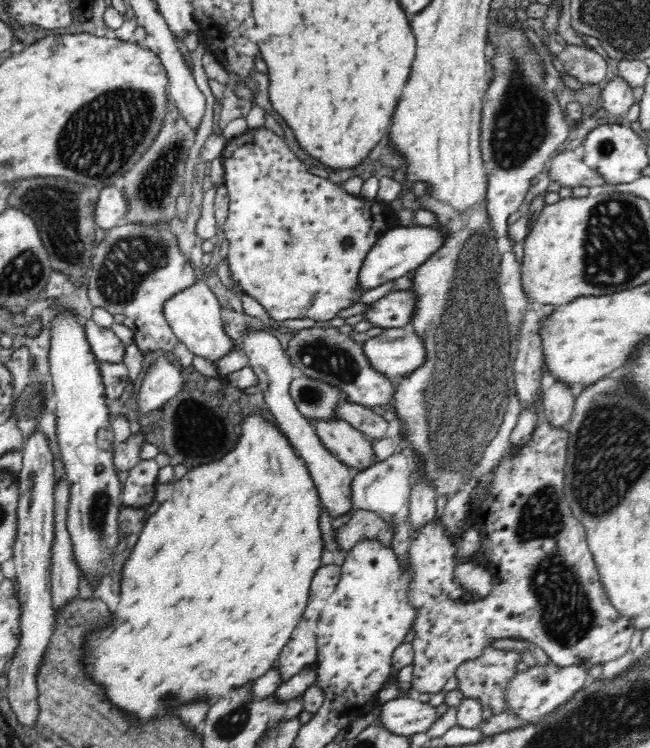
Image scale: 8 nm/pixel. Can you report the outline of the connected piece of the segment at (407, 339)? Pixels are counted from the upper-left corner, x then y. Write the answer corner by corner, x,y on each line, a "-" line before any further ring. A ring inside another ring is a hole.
408,323
384,329
361,344
362,354
374,369
389,378
408,374
424,362
425,348

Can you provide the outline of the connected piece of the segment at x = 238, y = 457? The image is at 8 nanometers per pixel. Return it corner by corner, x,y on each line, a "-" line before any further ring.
252,415
245,419
244,426
242,426
242,436
240,436
240,442
238,446
228,454
224,456
222,460
218,462
212,462
208,466
200,466
200,468
194,468
194,470
188,471
181,479
174,480
174,492
172,496
161,502
158,509
145,520
142,530
139,532
138,538
132,546
130,554
124,560
123,565
120,568
120,580
118,580
118,606
110,612
110,620
106,624
102,624
100,628
94,628
94,630
89,630
86,636
83,636
83,641
81,642
81,668
86,677
102,689
104,693
104,699
116,707
118,711
122,711
124,715
128,715
130,719
135,720
135,726
142,726
150,720
162,720
167,717
176,716
176,710
181,710
184,706
194,705
194,702
198,703
208,703
213,704
218,699
223,698
223,696
228,695
233,689
240,689
248,683
256,681
260,676
264,676
266,672
269,672
272,668
272,664
277,661
278,655
282,650
282,647
290,640
292,636
294,627
298,624
304,609
306,608
308,602
309,586
314,576
314,573
320,568
320,552
322,552
322,538
320,537
320,530
318,529
318,516
321,507
321,498
319,497
319,492
317,491
316,485
314,484
313,478
309,474
308,468
304,462
304,459
300,457
293,445
289,442
289,439
282,435
274,425
270,425
268,421
265,421
260,417
260,415

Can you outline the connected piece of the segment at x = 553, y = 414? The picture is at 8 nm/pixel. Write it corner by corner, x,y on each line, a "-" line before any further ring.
563,382
554,383
543,392
541,400
542,419
556,430
565,429
572,418
575,399
570,391
570,386

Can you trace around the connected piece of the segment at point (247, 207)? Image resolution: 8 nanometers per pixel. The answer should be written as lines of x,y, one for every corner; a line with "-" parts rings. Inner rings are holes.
265,126
248,128
248,130
242,131
242,134
238,134
238,136
227,140
220,159
224,169
223,185
230,199
228,220
223,229
224,238
228,242
226,263
230,271
230,292
232,294
238,294
238,296
248,295
250,298
254,298
258,304
262,305
262,308
268,314
268,318
271,318
277,323
292,320
293,318
330,320
331,318
335,318
334,314
336,312
342,310
342,308
349,307
352,301
356,300
363,293
356,286
356,275
359,268
362,267
362,262
364,262
368,250
370,250
370,247
382,233
396,227
396,216
392,215
390,208
377,203
375,200
364,202
359,197
348,195
344,191
343,185
334,184
328,181
328,179
324,179
323,174
318,171
308,171
306,166
298,161
294,153
288,149
288,146
284,143
284,139
-
344,238
352,239
351,247
342,246
342,240

